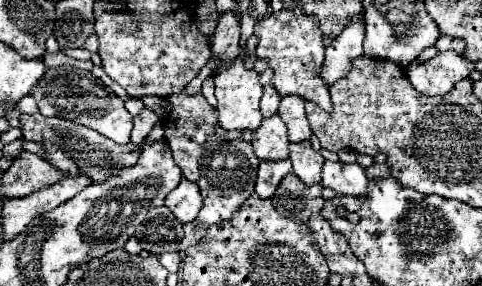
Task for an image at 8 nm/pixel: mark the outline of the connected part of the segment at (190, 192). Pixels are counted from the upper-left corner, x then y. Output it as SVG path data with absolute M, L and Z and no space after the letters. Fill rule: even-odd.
M181 180L181 184L165 198L165 206L175 214L175 218L181 224L193 222L201 210L201 204L203 204L203 198L197 184L189 180Z

